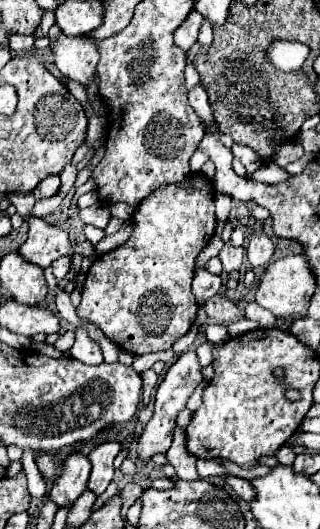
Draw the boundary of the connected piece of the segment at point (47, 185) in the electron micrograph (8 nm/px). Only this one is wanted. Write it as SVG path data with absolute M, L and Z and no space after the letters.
M47 176L47 178L33 190L33 196L35 196L37 200L41 200L41 198L51 198L51 196L59 190L59 186L61 186L61 178L59 178L59 176Z

